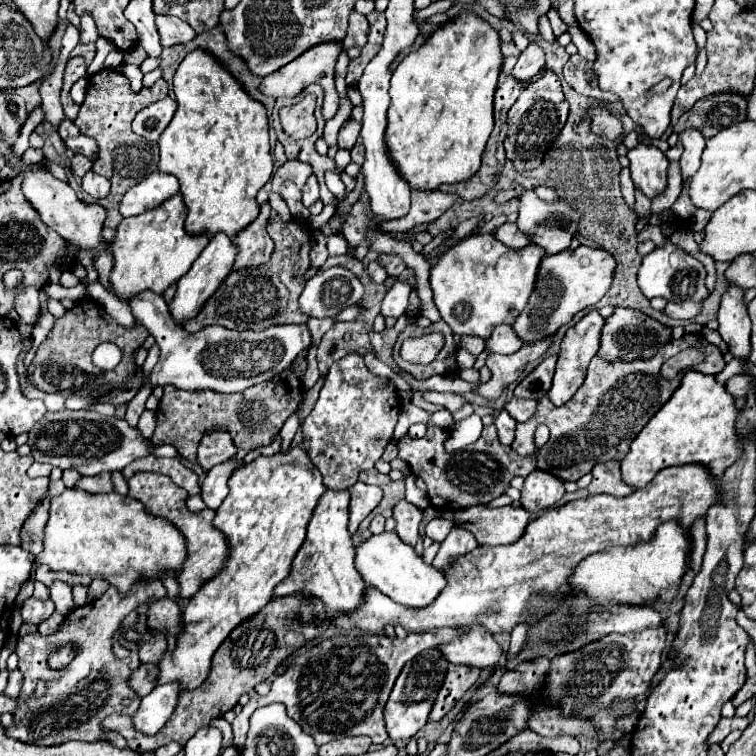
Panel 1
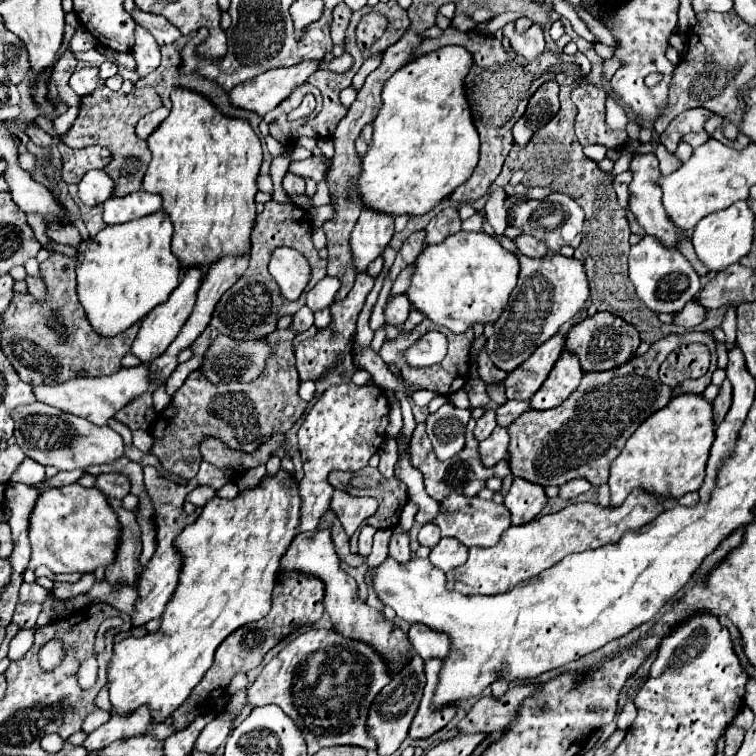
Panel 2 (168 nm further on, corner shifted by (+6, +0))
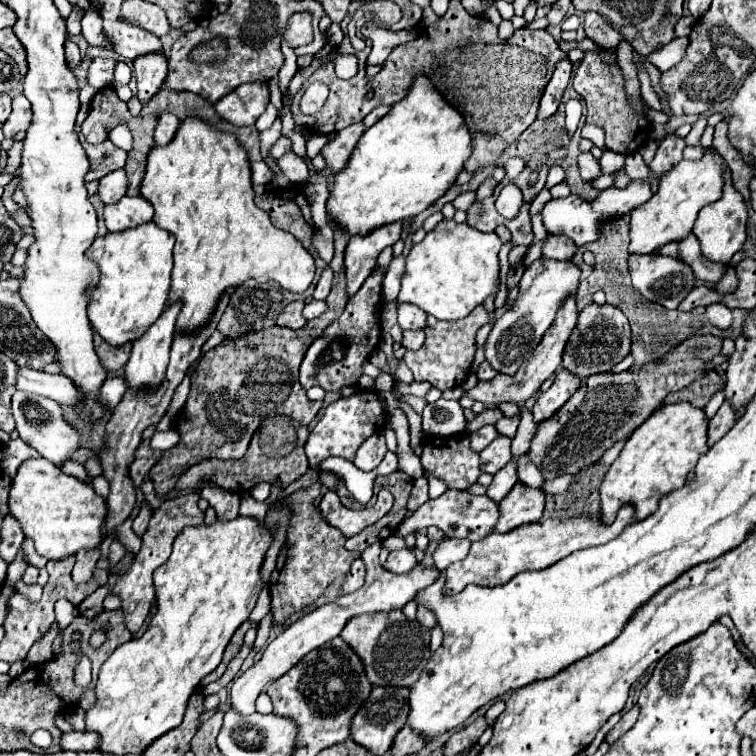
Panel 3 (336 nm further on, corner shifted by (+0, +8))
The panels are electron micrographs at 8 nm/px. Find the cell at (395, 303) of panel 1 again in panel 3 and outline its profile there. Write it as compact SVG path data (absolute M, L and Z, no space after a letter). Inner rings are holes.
M401 303L399 305L399 325L401 325L401 329L409 329L409 331L425 329L427 313L411 303Z

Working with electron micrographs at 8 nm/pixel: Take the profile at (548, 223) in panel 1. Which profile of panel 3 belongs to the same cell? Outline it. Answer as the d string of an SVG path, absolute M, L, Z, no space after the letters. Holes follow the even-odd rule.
M631 179L629 185L623 187L623 189L617 189L617 187L603 189L593 201L577 197L577 195L569 195L565 199L551 199L543 207L541 215L543 215L543 223L545 223L545 227L547 227L549 233L553 233L553 235L567 235L569 239L573 239L581 247L581 245L597 241L601 237L601 229L603 229L605 223L625 217L635 207L647 203L647 199L651 199L651 195L653 193L651 193L647 181L643 181L643 179Z

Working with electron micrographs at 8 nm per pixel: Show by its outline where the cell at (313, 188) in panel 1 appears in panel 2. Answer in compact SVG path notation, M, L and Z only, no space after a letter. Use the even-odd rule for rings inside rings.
M287 173L285 179L283 179L283 189L285 189L289 195L303 195L303 193L305 193L305 179Z

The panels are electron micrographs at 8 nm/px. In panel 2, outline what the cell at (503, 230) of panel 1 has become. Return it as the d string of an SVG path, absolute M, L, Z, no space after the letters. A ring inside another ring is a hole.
M519 235L517 239L513 239L513 243L517 245L517 249L523 253L523 255L527 255L527 257L543 257L543 255L547 255L549 253L549 249L545 247L545 243L541 243L541 241L537 241L537 239L533 239L531 235Z

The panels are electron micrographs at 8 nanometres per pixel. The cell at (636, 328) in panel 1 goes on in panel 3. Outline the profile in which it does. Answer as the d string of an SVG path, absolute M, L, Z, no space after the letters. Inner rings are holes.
M587 305L579 313L577 327L573 329L563 351L563 367L581 379L609 371L609 367L623 361L631 347L631 329L627 317L613 305Z

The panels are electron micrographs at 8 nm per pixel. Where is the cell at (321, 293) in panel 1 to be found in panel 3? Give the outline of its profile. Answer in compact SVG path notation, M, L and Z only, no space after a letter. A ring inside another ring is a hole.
M327 267L327 269L323 271L317 287L315 287L313 299L325 299L325 297L329 295L329 291L331 291L331 281L333 281L333 271L331 271L331 267Z

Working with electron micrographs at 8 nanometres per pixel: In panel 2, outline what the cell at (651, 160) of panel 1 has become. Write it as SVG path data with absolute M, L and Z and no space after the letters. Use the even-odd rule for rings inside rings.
M635 153L629 163L629 171L633 173L633 181L629 185L629 209L635 215L637 223L647 231L647 235L655 235L667 247L675 247L677 229L673 227L673 223L669 223L669 217L665 215L665 207L661 207L661 189L657 185L659 161L657 161L655 153L643 153L643 155Z

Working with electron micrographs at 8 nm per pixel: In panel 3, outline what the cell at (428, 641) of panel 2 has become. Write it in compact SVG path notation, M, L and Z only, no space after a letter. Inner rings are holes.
M419 605L419 607L417 607L417 621L419 621L423 627L427 627L427 629L435 627L435 623L437 623L437 619L435 619L433 611L425 609L423 605Z

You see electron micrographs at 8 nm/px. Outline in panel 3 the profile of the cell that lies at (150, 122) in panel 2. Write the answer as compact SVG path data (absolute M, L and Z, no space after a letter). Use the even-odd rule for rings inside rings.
M167 113L159 117L159 125L155 129L155 143L157 145L167 145L171 143L171 139L175 137L175 131L179 129L179 119L175 119L175 115Z

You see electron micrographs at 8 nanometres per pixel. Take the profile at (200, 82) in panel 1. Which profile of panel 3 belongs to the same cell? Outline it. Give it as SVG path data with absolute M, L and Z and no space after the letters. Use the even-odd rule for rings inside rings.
M201 119L183 121L169 145L153 147L141 181L141 197L155 209L153 223L177 239L169 291L169 303L181 301L177 333L203 329L223 293L247 279L277 281L291 293L303 293L315 277L309 251L291 233L275 229L269 215L253 203L249 159L235 135L219 133Z

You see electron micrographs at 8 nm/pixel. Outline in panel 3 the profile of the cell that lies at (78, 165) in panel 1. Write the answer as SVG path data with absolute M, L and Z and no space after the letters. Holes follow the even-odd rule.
M109 139L99 143L99 145L91 145L91 143L83 141L83 147L85 147L85 151L89 155L89 161L91 161L91 169L85 175L87 183L89 181L99 181L107 173L111 173L115 169L121 169L125 165L127 153L119 147L115 147Z

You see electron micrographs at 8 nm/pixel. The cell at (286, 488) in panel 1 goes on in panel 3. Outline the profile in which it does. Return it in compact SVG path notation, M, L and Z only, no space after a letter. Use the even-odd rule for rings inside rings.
M237 517L225 523L215 521L209 527L187 527L175 539L171 557L153 575L157 585L157 613L153 615L147 631L141 637L119 645L101 665L95 687L97 699L85 713L85 731L95 731L101 737L97 747L99 751L109 755L139 755L155 739L181 725L191 693L205 675L217 669L229 639L237 627L247 621L261 589L265 587L259 577L259 569L269 545L271 531L267 525L261 527L251 517Z

